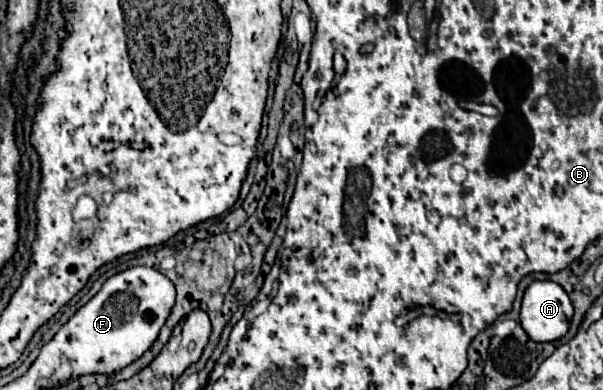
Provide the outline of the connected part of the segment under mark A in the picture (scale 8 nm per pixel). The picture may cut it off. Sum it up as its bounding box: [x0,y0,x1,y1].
[520,280,572,342]

